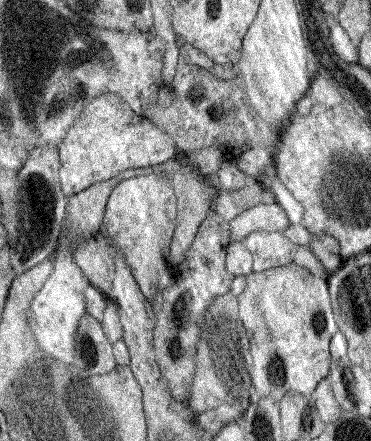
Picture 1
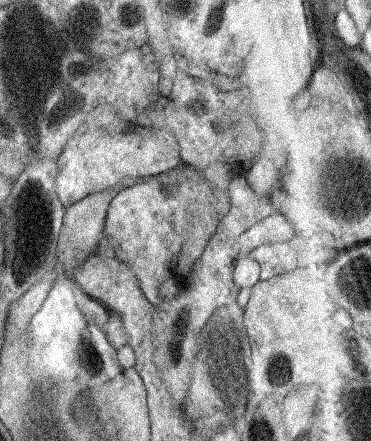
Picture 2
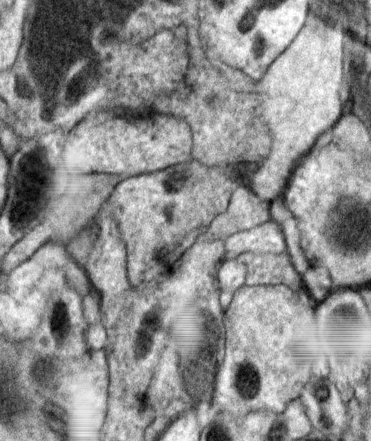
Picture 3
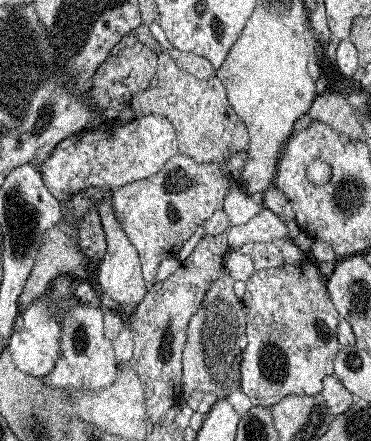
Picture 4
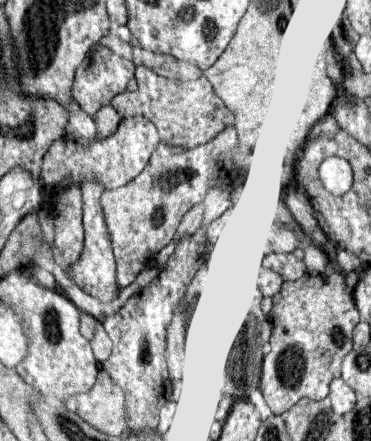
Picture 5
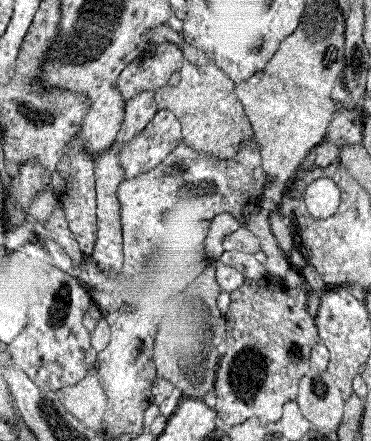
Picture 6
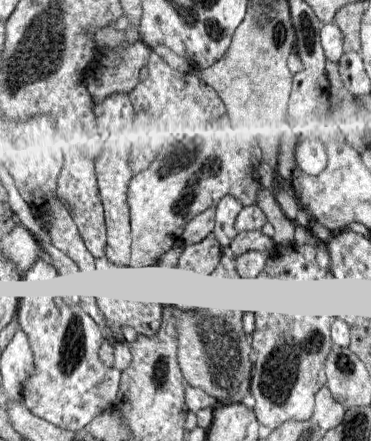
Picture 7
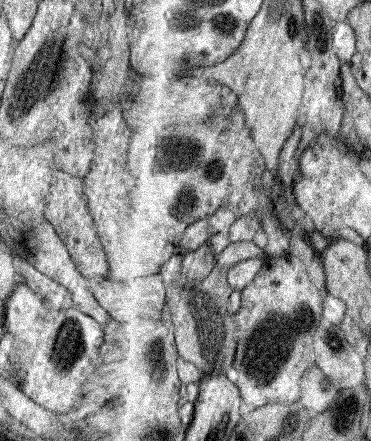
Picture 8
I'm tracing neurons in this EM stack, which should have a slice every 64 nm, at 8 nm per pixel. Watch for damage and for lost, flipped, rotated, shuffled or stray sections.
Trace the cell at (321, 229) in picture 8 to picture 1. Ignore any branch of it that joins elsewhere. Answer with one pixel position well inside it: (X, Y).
(336, 163)

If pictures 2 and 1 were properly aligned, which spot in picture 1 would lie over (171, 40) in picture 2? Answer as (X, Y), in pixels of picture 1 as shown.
(174, 27)

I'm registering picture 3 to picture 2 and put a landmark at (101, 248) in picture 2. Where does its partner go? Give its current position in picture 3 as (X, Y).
(98, 222)

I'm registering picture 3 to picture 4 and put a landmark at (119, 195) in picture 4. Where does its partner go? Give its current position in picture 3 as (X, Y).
(124, 185)

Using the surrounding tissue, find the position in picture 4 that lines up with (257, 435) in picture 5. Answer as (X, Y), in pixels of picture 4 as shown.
(236, 431)

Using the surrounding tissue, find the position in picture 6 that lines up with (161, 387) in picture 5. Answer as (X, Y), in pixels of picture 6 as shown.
(149, 390)

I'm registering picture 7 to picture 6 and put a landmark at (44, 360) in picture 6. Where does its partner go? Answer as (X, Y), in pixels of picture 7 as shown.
(66, 403)

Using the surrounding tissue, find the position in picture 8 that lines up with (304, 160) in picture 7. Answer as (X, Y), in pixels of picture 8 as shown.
(305, 166)

